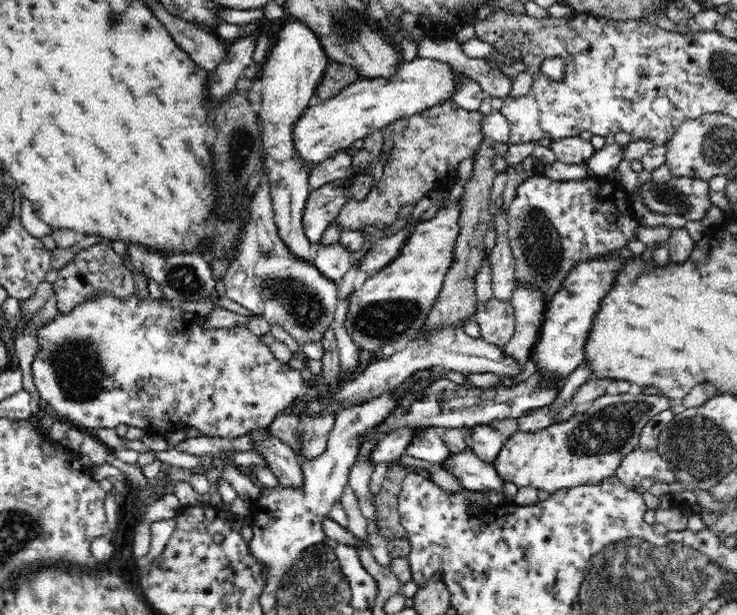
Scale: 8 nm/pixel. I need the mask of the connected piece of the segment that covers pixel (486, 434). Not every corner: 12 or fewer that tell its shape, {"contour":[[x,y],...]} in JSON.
{"contour":[[492,423],[471,428],[472,449],[492,465],[505,438]]}

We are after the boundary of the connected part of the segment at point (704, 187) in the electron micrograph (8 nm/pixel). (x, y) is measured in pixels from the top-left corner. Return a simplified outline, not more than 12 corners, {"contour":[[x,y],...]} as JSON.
{"contour":[[653,177],[637,187],[662,214],[702,220],[712,208],[704,179]]}

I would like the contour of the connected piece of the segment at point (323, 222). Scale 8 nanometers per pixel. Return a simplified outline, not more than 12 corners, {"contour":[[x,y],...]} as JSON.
{"contour":[[347,179],[310,192],[305,233],[311,243],[344,212],[351,198]]}

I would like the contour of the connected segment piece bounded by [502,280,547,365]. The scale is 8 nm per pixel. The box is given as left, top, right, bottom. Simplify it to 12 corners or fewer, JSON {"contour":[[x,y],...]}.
{"contour":[[518,284],[510,302],[515,332],[502,349],[530,362],[547,306],[541,293]]}

